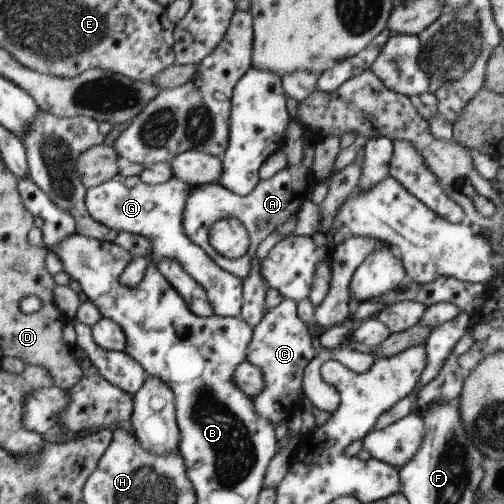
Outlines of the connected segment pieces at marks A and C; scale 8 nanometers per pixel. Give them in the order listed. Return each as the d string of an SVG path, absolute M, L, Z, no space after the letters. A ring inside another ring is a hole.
M300 164L299 166L289 166L281 170L271 179L261 180L258 187L254 189L254 192L245 197L224 188L220 183L210 183L201 187L191 188L192 192L191 196L188 197L183 227L191 241L200 248L203 248L203 251L207 252L207 255L211 256L211 259L215 260L218 266L245 281L250 278L251 272L254 270L255 254L257 254L259 244L269 234L277 232L292 217L299 215L301 208L313 198L315 186L320 181L313 176L311 168ZM231 218L239 220L247 228L252 242L247 255L238 260L227 259L210 244L211 228L219 220Z
M286 299L281 305L269 309L266 313L266 319L254 328L254 340L250 343L250 351L248 352L248 361L262 368L266 381L265 391L259 394L259 397L254 398L256 412L268 417L275 425L283 419L289 422L297 411L304 412L301 407L301 397L305 396L303 387L306 369L310 367L311 360L314 360L318 354L317 338L312 336L313 332L297 316L297 305L297 301Z

